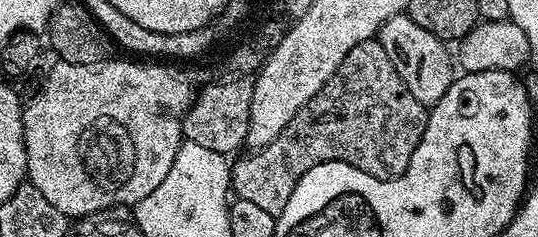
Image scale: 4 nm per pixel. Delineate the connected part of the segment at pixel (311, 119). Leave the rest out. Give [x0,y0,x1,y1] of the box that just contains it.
[230,37,429,216]

